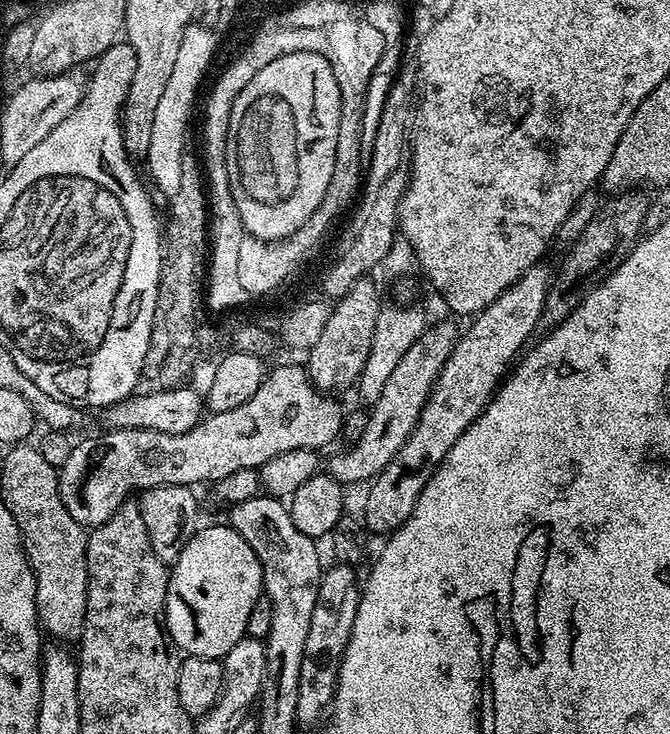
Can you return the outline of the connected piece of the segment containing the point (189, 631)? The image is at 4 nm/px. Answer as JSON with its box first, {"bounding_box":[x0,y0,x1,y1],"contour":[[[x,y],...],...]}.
{"bounding_box":[162,522,264,660],"contour":[[[224,522],[203,528],[186,541],[171,565],[162,623],[181,653],[220,660],[246,635],[250,610],[262,599],[264,575],[242,534]]]}

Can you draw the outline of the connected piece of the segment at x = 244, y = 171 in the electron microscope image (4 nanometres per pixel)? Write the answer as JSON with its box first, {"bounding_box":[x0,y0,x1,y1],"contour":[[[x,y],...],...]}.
{"bounding_box":[226,52,340,242],"contour":[[[302,52],[282,54],[282,58],[274,58],[242,86],[242,94],[234,98],[234,106],[230,110],[229,134],[226,138],[226,173],[229,175],[229,192],[233,196],[241,224],[245,233],[263,241],[275,242],[293,236],[305,222],[315,217],[322,198],[326,198],[326,190],[330,186],[330,178],[334,174],[334,158],[338,150],[338,126],[340,116],[340,96],[338,82],[334,80],[334,70],[331,64],[320,54]]]}

